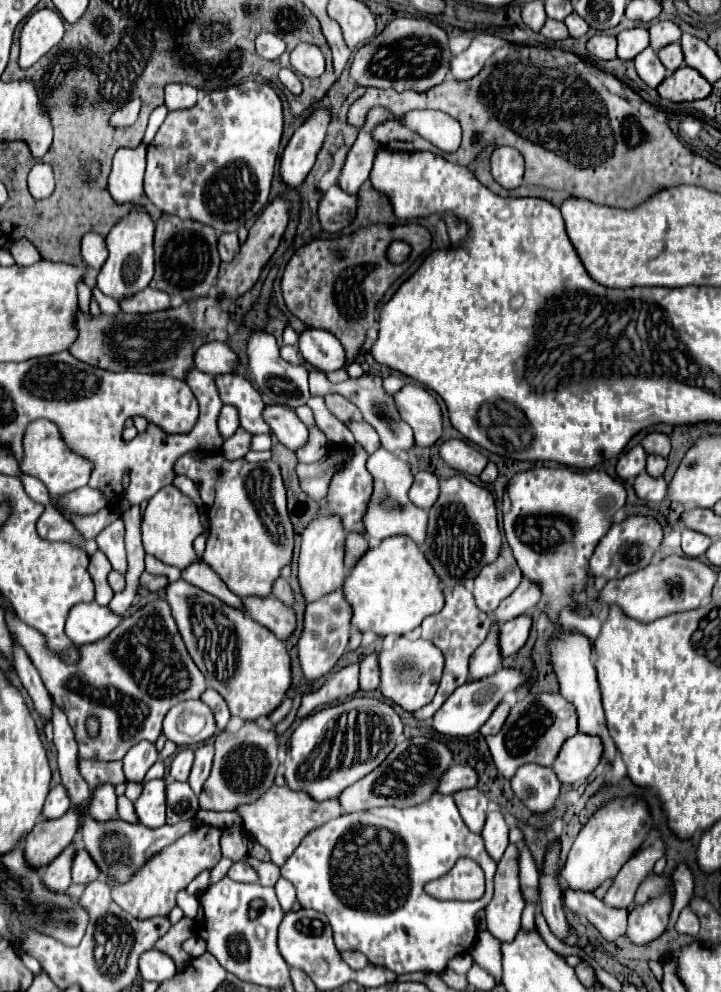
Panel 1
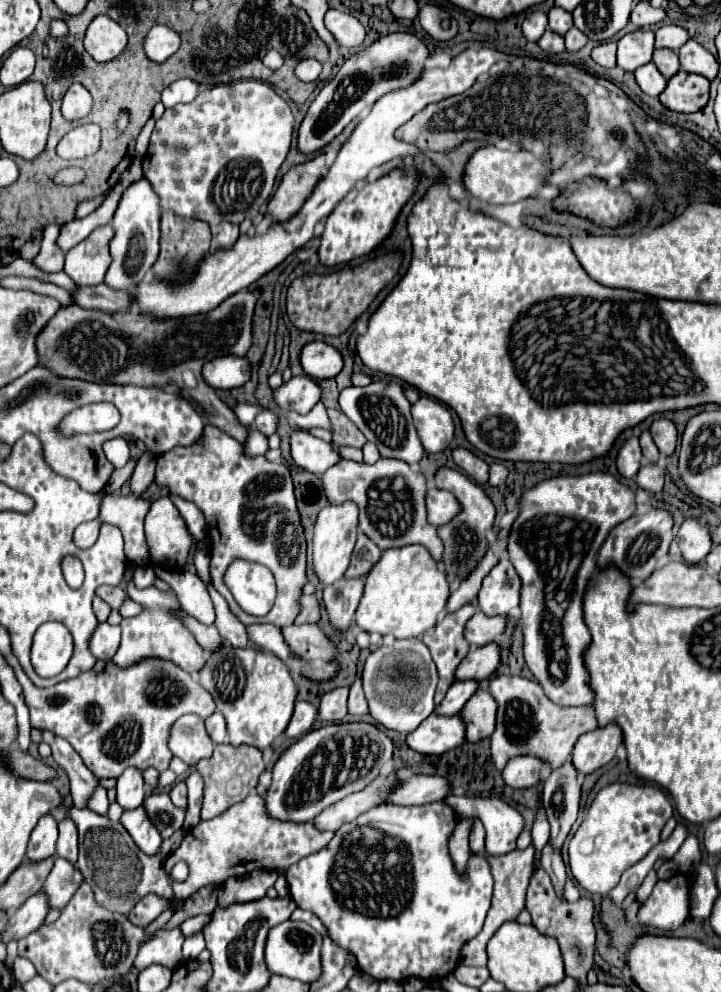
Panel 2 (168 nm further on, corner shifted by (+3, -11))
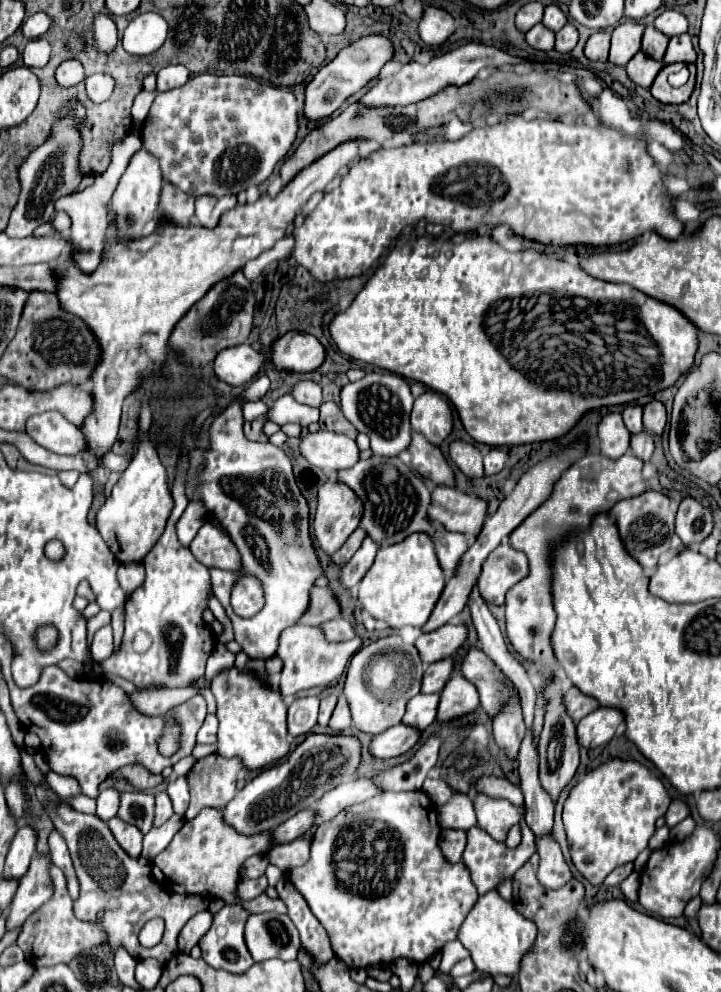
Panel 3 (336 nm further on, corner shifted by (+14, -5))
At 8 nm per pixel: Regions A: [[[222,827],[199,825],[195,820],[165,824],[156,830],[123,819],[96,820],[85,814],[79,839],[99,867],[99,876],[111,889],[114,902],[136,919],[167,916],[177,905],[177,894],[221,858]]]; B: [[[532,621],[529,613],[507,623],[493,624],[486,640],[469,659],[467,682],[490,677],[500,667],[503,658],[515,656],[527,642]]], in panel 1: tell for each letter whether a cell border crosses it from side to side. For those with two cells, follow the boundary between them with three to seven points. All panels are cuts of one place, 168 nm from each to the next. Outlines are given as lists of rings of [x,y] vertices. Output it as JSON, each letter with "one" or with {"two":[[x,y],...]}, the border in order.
{"A":{"two":[[195,824],[188,832],[152,856],[124,883],[118,883],[109,876],[102,878]]},"B":{"two":[[499,624],[496,630],[496,645],[502,658]]}}

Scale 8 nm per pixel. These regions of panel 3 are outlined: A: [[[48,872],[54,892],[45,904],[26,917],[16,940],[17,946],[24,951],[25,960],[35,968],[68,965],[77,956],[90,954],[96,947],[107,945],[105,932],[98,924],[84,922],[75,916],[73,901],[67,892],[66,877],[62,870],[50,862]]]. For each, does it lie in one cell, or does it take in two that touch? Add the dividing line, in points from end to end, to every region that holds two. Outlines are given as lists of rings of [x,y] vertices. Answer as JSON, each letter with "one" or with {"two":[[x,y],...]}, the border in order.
{"A":"one"}

